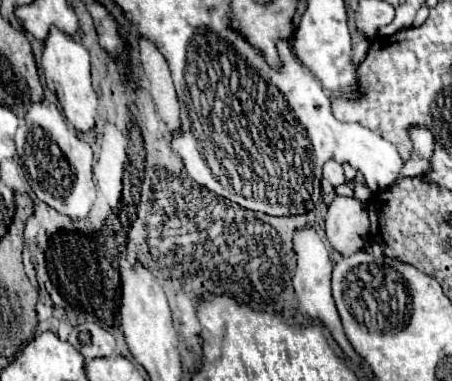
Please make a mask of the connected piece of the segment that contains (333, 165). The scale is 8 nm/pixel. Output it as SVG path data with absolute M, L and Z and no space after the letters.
M330 160L330 162L326 162L324 164L324 178L330 182L330 186L342 186L342 184L346 184L346 180L344 180L344 174L342 174L342 166L338 164L338 162L334 162L334 160Z

